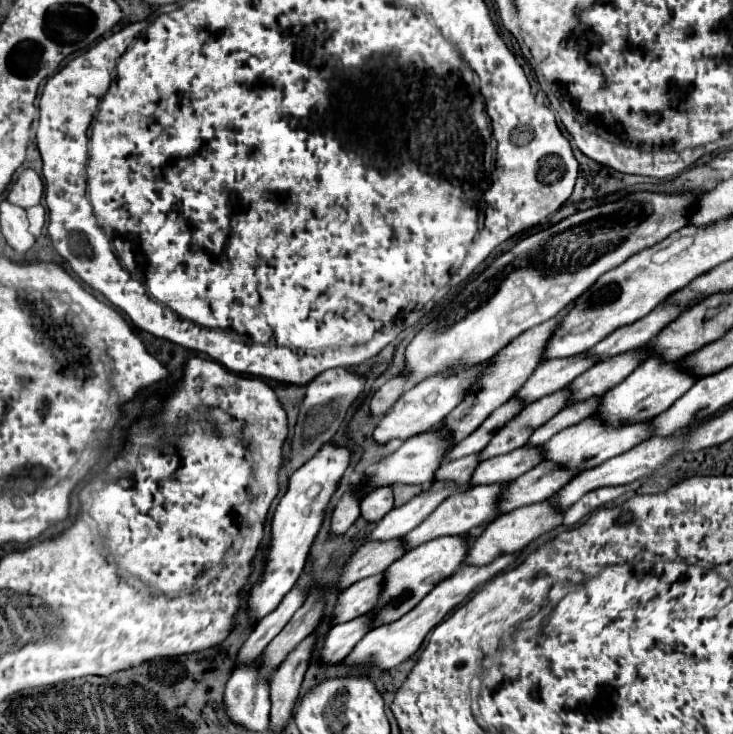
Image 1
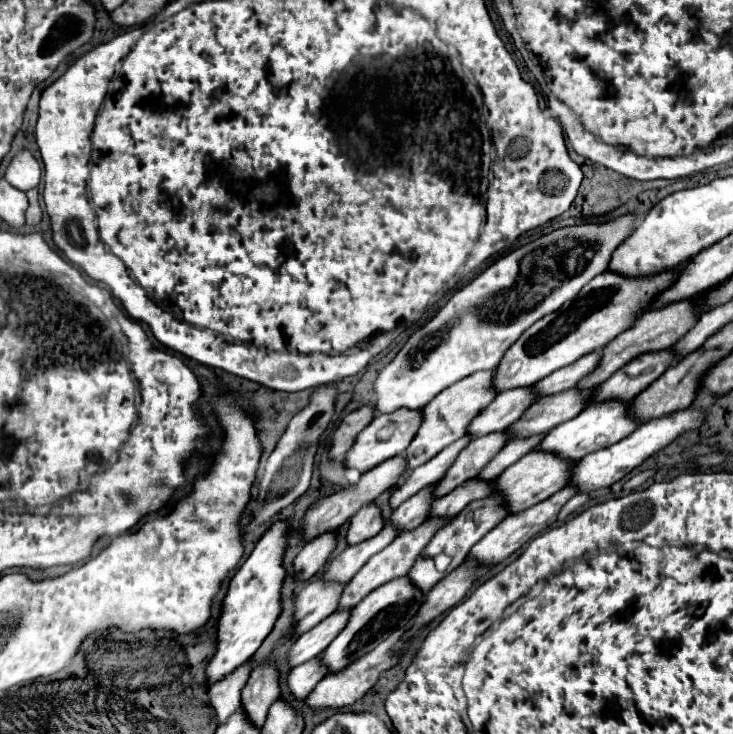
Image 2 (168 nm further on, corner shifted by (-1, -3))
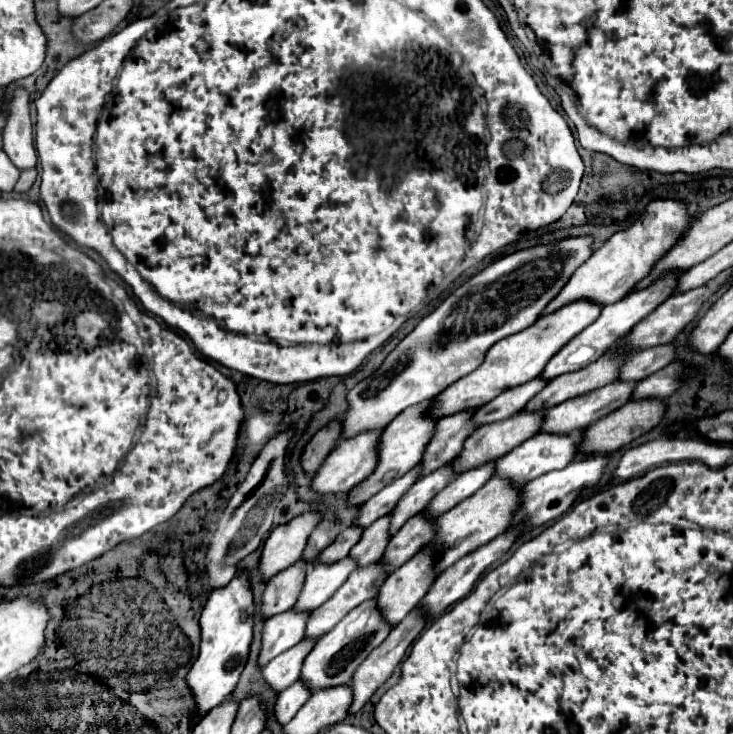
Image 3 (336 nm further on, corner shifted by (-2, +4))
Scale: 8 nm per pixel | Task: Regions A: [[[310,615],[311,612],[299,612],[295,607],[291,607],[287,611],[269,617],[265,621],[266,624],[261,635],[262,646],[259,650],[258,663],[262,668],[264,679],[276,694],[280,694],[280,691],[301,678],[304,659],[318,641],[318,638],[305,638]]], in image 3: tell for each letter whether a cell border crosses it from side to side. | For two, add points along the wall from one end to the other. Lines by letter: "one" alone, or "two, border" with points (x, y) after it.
A: two, border (304, 638), (274, 656), (262, 668)

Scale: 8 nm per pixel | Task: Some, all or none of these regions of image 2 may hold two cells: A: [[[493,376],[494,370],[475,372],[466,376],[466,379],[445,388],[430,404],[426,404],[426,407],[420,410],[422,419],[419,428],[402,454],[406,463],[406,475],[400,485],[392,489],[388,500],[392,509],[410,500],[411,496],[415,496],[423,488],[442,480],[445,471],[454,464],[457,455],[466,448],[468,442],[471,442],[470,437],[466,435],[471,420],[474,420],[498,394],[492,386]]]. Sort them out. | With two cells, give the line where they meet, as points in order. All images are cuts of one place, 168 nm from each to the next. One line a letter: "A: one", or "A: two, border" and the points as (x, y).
A: two, border (466, 435), (452, 441), (427, 461), (406, 474)

